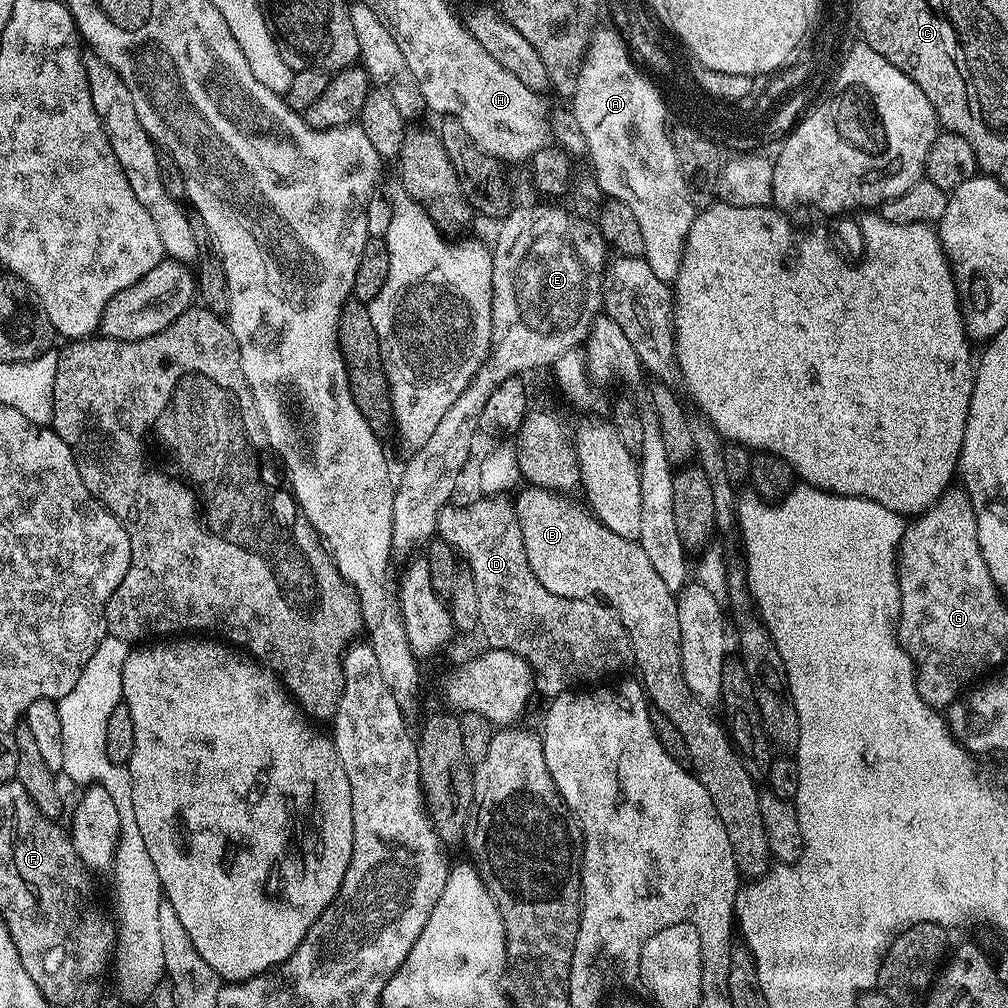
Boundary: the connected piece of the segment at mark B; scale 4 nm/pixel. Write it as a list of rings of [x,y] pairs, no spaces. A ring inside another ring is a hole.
[[[531,486],[525,489],[516,500],[516,516],[520,520],[526,562],[534,578],[538,578],[538,582],[542,582],[542,586],[546,586],[550,594],[558,594],[562,598],[571,600],[599,598],[615,612],[616,618],[622,622],[624,631],[632,639],[632,659],[635,671],[640,671],[639,683],[643,684],[651,707],[666,718],[670,718],[670,722],[674,722],[674,727],[682,733],[688,751],[687,763],[702,782],[702,786],[706,786],[710,798],[714,798],[714,810],[718,810],[718,818],[722,818],[722,826],[726,826],[726,834],[730,834],[730,846],[736,855],[737,865],[745,877],[762,876],[770,866],[770,853],[766,826],[762,822],[760,809],[761,789],[756,788],[752,782],[753,773],[744,767],[744,762],[740,759],[739,751],[732,743],[725,725],[717,717],[716,721],[708,709],[711,707],[705,701],[699,700],[690,690],[690,686],[686,686],[680,657],[680,627],[676,596],[655,572],[650,557],[646,555],[646,550],[642,550],[639,542],[614,534],[613,530],[608,529],[587,509],[582,510],[568,502],[565,495]]]

